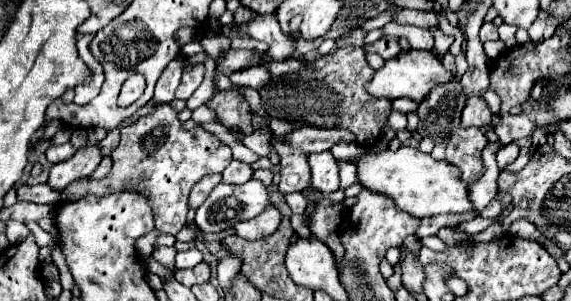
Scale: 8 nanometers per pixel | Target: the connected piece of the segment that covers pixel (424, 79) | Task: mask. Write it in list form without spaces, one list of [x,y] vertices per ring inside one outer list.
[[[407,50],[387,60],[385,66],[375,72],[373,80],[367,84],[367,92],[375,98],[389,98],[389,100],[411,98],[413,102],[421,104],[427,98],[427,92],[431,92],[431,88],[437,88],[439,84],[447,84],[451,82],[451,78],[453,74],[443,66],[441,58],[431,50]]]

